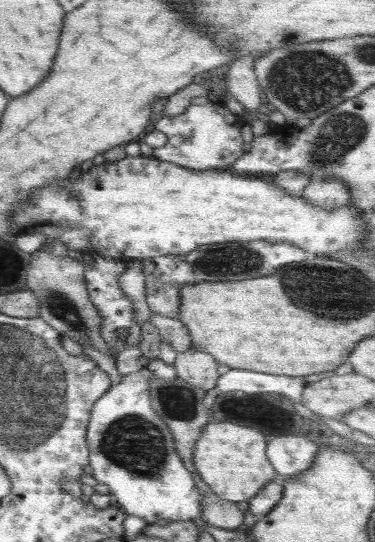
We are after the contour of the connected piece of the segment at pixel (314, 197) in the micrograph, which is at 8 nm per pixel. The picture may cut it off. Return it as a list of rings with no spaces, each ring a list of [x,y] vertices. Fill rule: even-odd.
[[[323,178],[319,182],[312,181],[305,186],[302,197],[309,201],[309,204],[317,208],[333,210],[349,205],[349,191],[347,187],[337,179]]]

